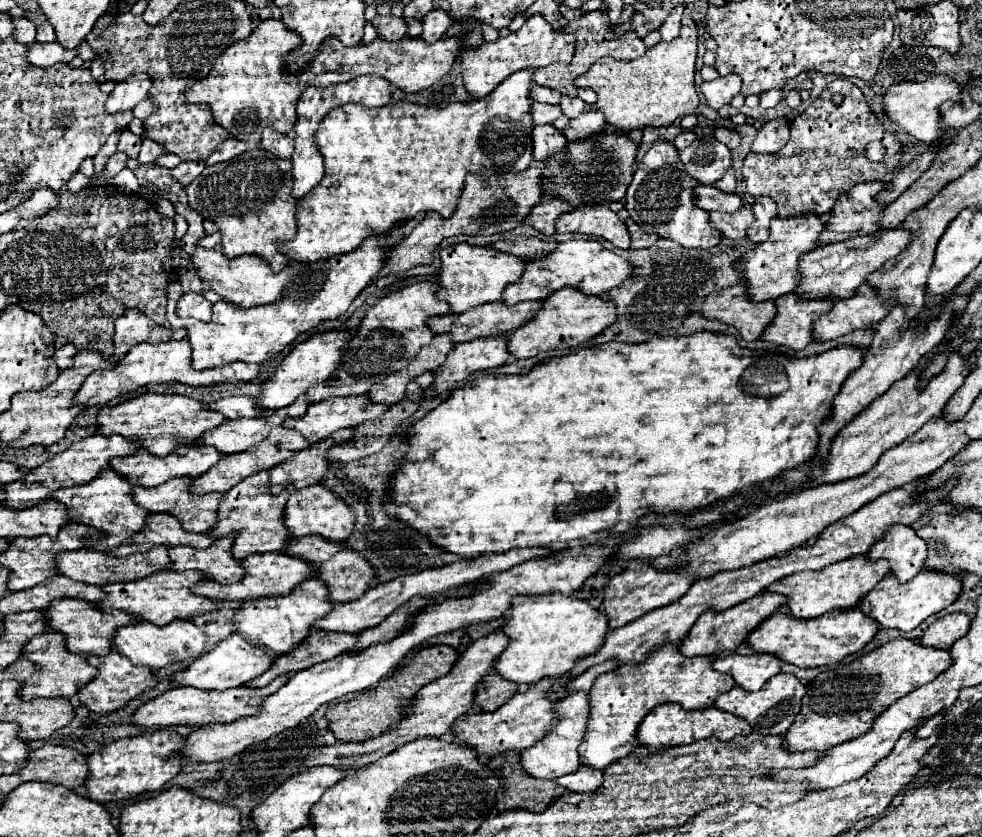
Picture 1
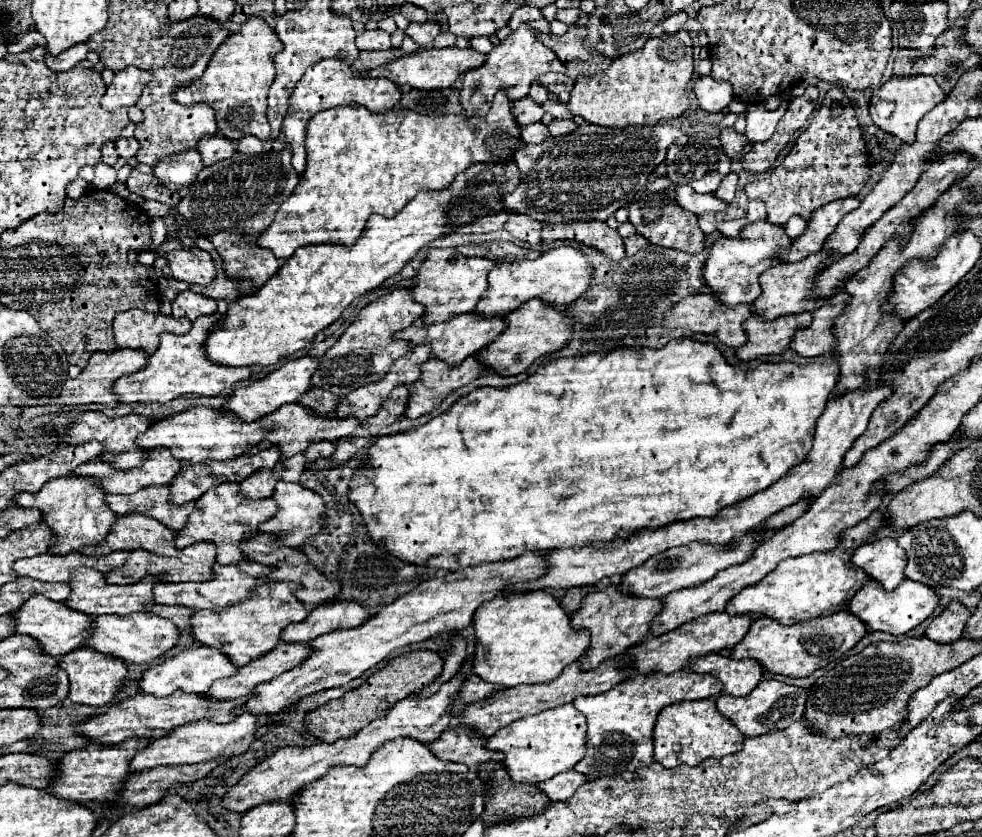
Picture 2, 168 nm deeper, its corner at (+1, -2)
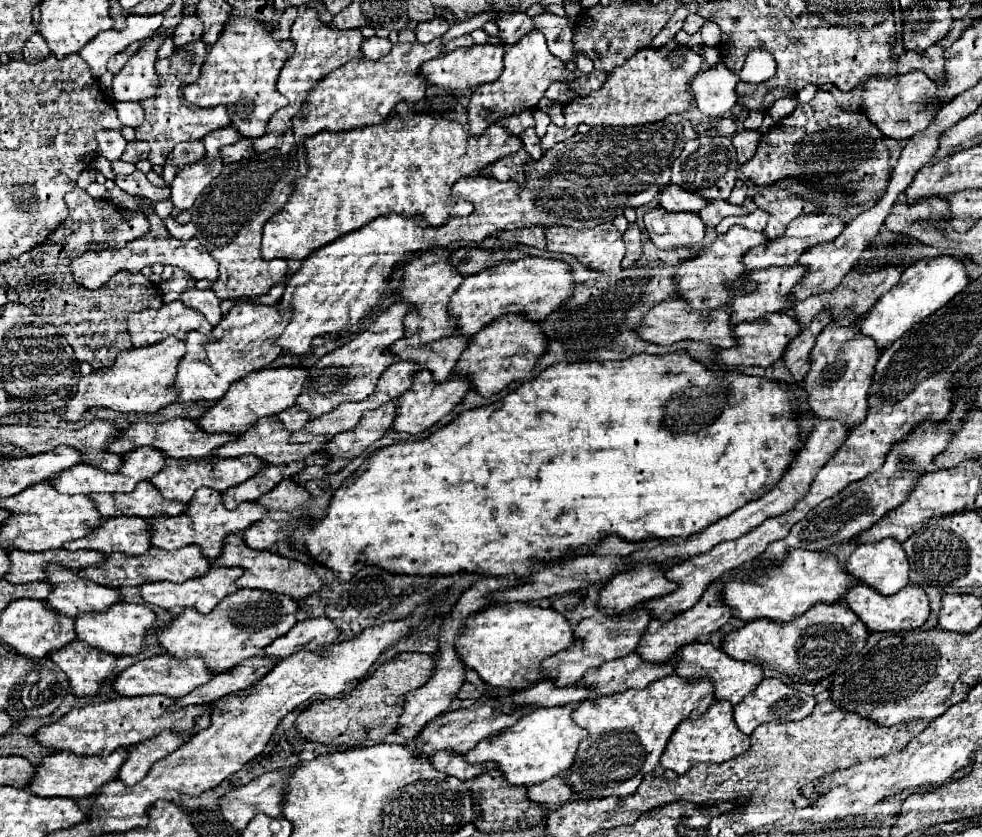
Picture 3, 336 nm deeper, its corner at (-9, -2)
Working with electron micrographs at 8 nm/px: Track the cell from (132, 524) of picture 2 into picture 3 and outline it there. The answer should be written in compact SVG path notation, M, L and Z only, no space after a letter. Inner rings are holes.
M114 516L108 518L98 532L90 532L82 540L66 544L66 550L98 550L98 552L124 552L132 556L146 554L152 548L152 530L146 520L138 516Z

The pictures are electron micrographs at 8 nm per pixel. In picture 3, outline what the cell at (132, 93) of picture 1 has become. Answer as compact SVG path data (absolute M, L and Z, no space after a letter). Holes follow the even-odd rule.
M156 40L146 44L114 76L112 96L116 102L142 102L156 94L160 82L154 68L156 50L158 50Z

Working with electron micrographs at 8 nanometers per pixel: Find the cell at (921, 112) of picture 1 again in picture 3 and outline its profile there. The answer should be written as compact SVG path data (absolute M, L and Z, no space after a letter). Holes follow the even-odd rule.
M914 70L902 76L890 76L890 78L874 78L866 80L864 84L866 92L862 98L862 112L878 126L878 130L894 140L906 140L914 136L916 132L922 132L930 126L934 120L940 100L936 96L938 86L934 80L930 80L924 72Z

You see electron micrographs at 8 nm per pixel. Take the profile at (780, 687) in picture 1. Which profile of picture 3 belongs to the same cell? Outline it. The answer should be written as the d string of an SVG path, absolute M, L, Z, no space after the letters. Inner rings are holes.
M764 678L758 688L746 696L742 702L734 706L734 722L744 734L752 734L756 726L766 724L766 722L792 722L792 720L802 720L806 718L816 706L816 698L808 696L788 684L784 684L778 678Z

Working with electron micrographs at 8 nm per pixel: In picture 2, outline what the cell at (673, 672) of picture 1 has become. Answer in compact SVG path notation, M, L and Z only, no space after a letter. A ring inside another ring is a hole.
M682 668L674 674L650 674L650 676L630 676L622 680L620 686L596 694L580 696L572 704L586 718L588 736L586 756L576 764L576 772L586 774L588 780L598 780L606 774L636 772L642 766L652 766L654 762L654 724L662 708L678 702L702 700L718 696L722 692L720 680L708 674L696 674L688 668Z

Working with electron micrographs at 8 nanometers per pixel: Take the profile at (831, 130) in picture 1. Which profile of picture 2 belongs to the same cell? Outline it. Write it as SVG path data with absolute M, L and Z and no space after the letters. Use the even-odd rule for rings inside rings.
M832 88L824 98L822 108L812 118L812 124L792 146L792 152L768 172L768 178L746 186L744 192L750 200L762 200L766 204L766 220L770 224L784 226L792 216L808 218L812 210L828 204L828 200L848 198L864 188L870 172L868 152L862 130L856 124L854 108L846 104L846 100L848 98L840 88ZM834 102L844 106L844 112L836 118L830 114Z

